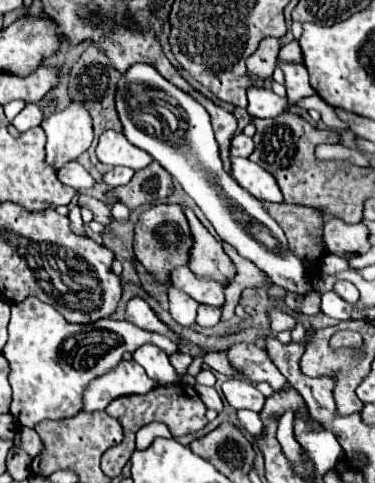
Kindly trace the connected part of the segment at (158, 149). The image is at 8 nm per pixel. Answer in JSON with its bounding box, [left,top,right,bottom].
[115,63,313,297]

